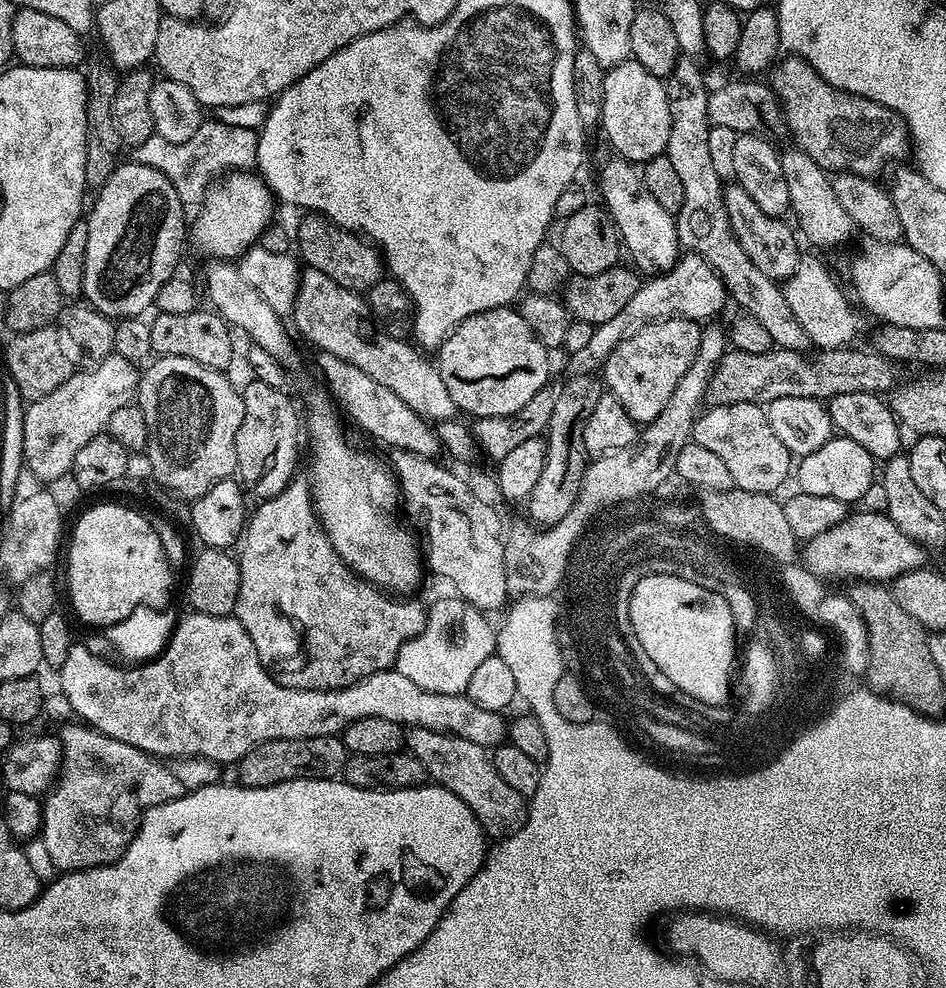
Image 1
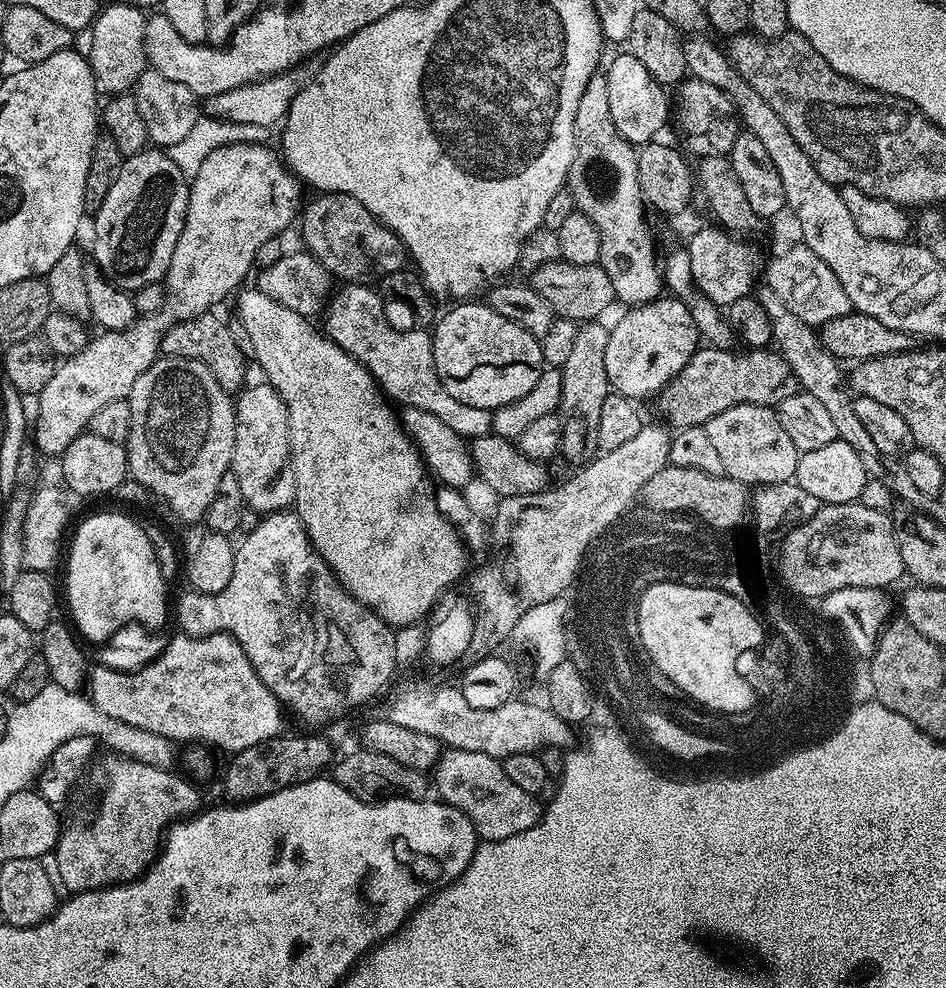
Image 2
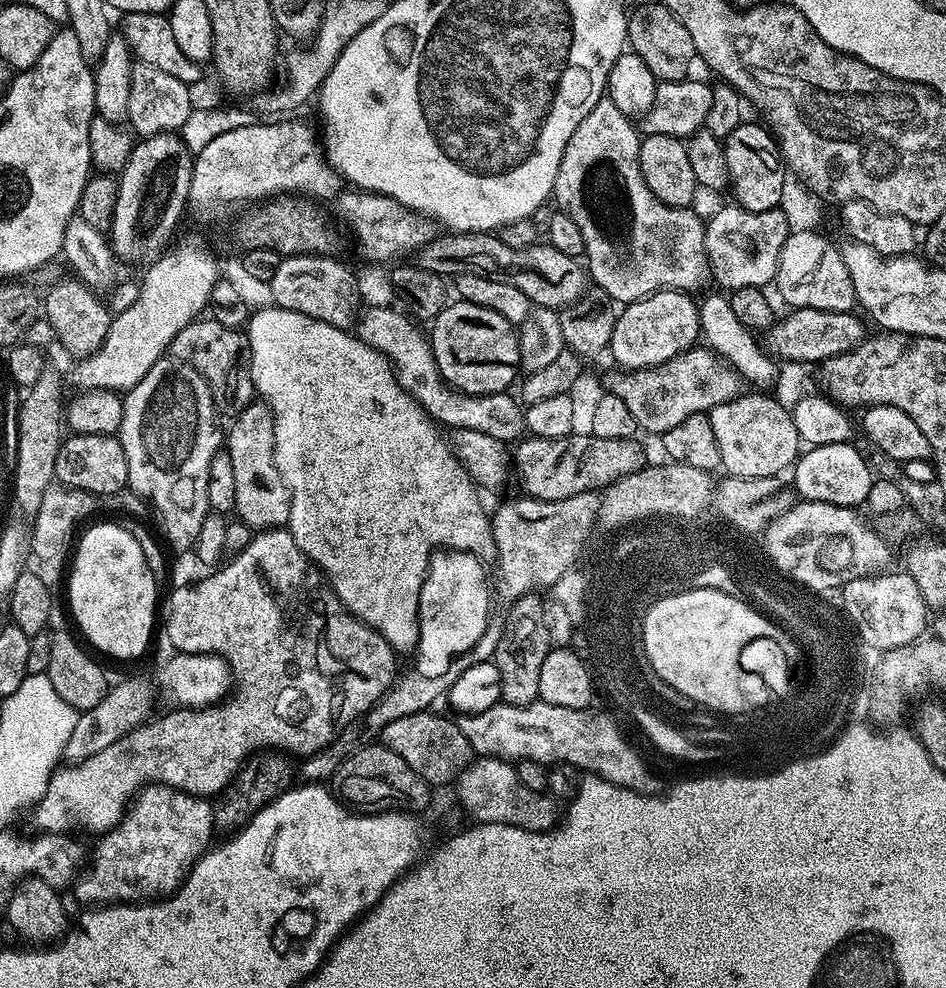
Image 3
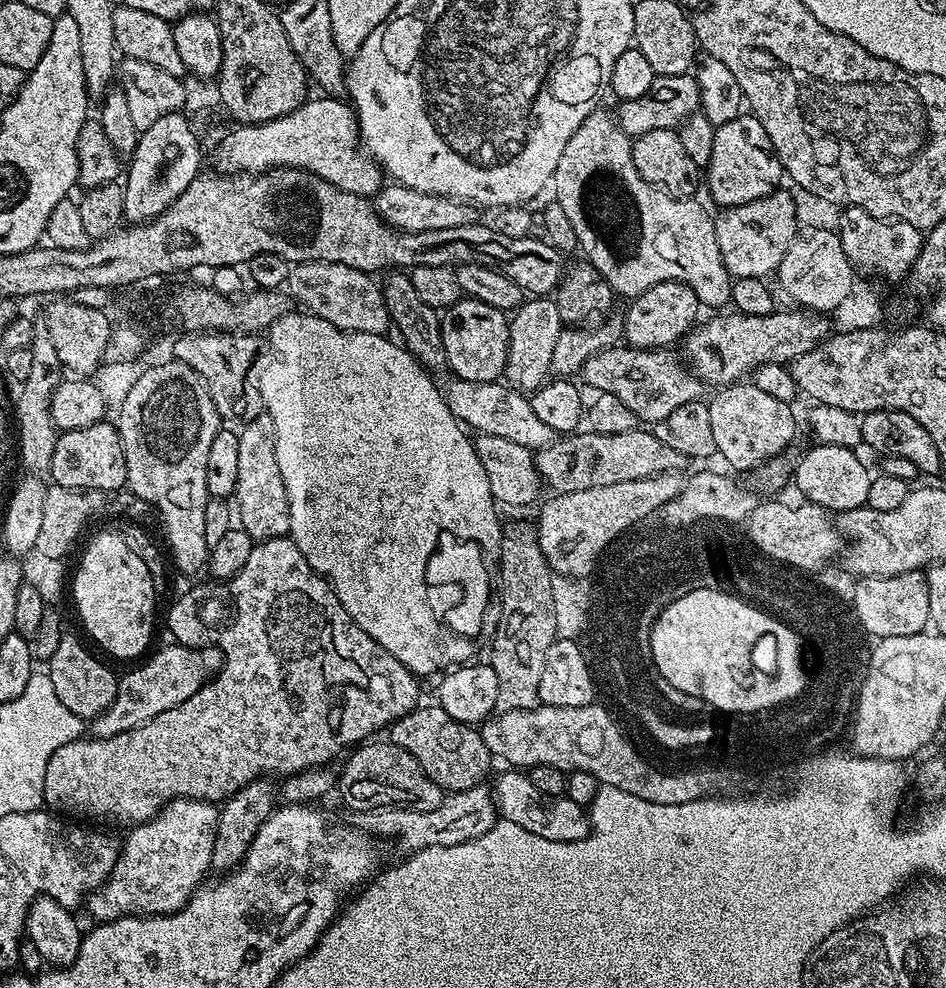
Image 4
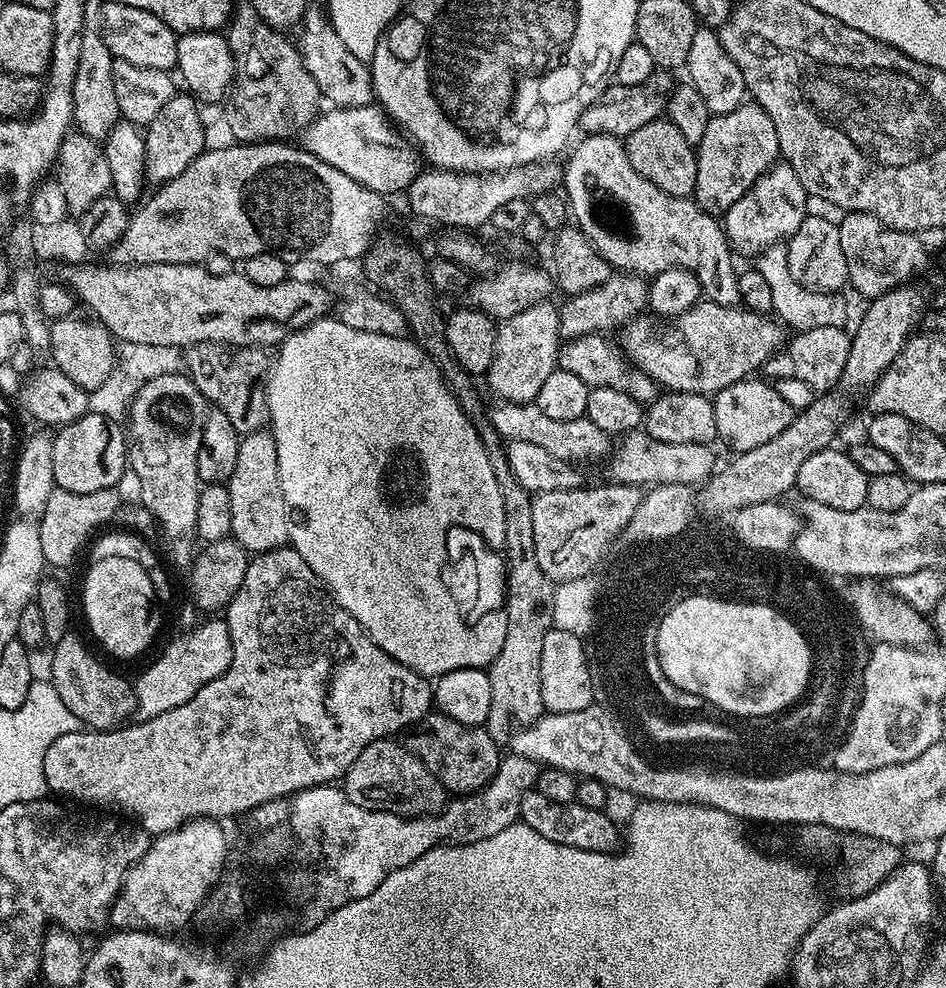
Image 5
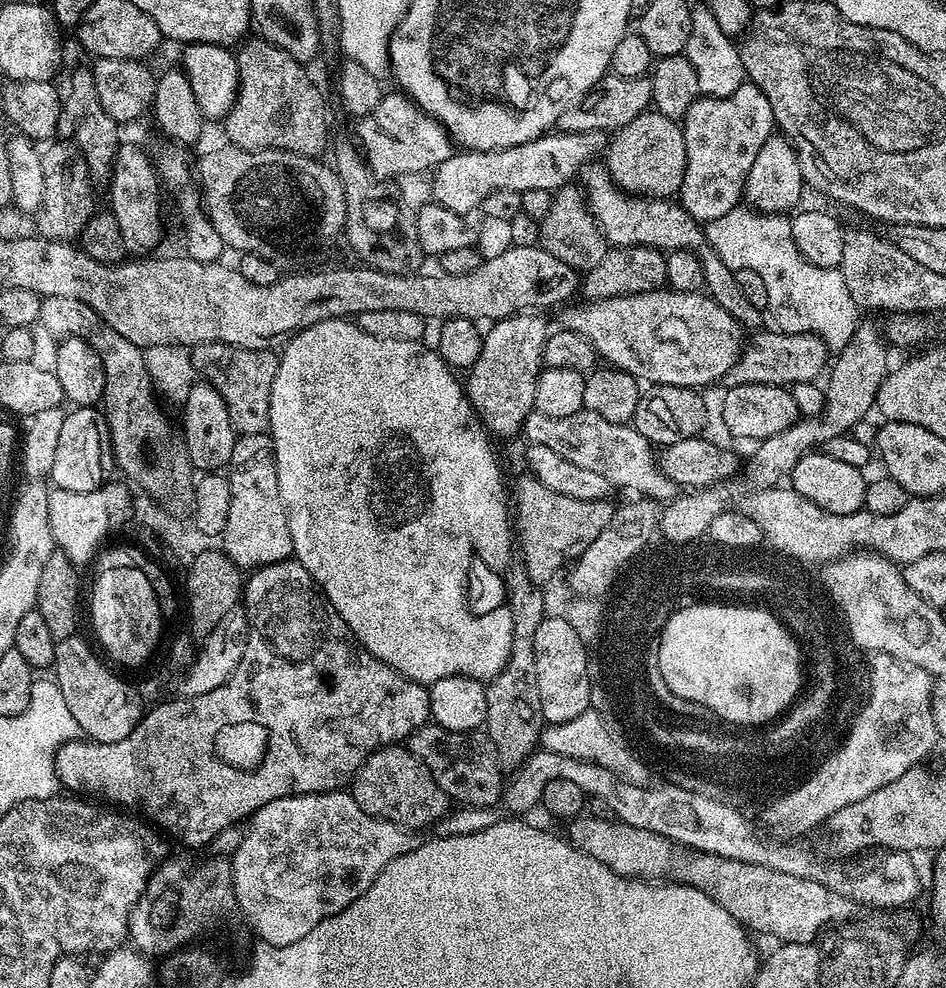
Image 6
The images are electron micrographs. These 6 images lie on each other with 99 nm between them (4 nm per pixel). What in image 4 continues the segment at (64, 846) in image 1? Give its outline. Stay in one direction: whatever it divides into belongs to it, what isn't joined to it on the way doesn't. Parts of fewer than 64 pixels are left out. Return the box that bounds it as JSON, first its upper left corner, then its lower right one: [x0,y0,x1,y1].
[86,799,220,921]

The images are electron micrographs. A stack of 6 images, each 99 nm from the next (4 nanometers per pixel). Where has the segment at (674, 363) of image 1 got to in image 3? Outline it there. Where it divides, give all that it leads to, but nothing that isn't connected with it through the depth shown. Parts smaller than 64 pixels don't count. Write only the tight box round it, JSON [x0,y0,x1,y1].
[610,288,701,370]

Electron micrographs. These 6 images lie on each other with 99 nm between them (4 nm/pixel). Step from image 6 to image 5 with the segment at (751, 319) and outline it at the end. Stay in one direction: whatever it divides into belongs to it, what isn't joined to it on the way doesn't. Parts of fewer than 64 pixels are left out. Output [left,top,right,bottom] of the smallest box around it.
[562,134,739,308]

